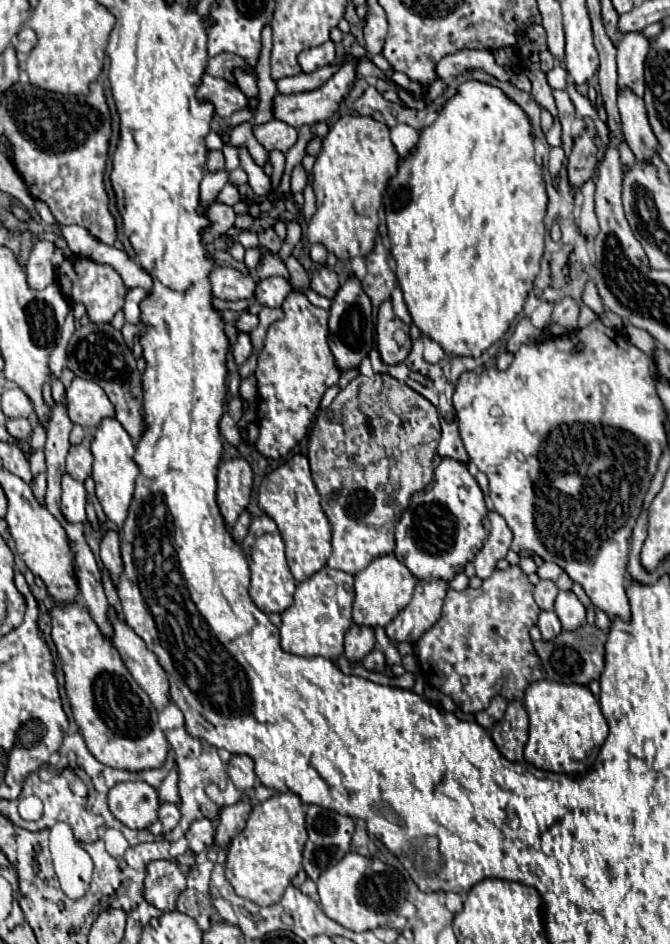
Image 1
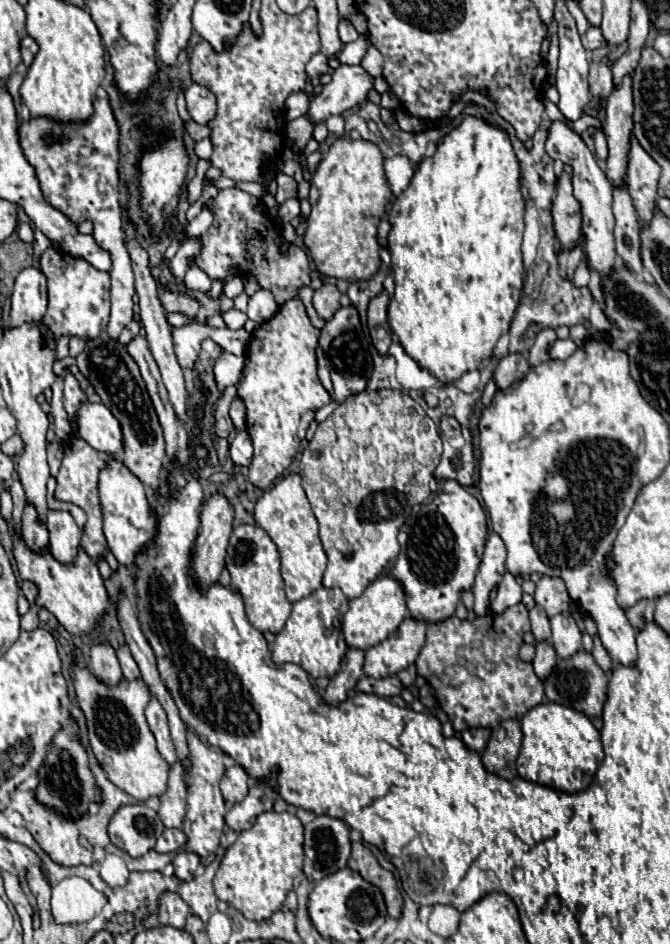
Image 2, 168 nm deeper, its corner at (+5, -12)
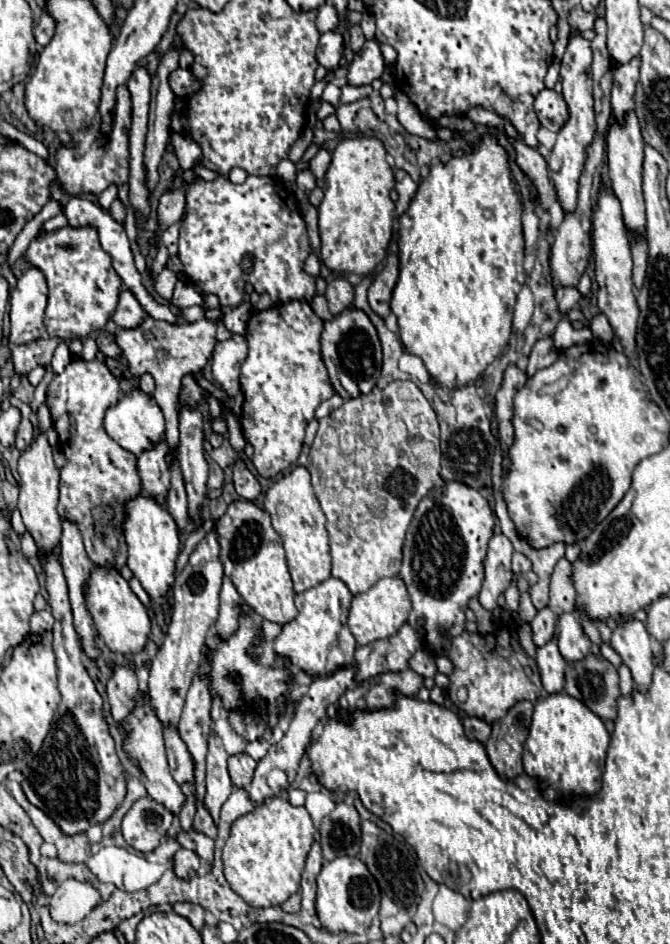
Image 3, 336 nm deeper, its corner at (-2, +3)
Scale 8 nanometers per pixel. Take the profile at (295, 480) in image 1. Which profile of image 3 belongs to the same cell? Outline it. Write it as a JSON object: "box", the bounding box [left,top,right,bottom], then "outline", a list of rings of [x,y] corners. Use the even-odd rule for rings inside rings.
{"box":[265,466,331,592],"outline":[[[295,466],[289,474],[285,474],[279,482],[275,482],[265,494],[265,510],[271,516],[275,532],[281,536],[285,552],[287,552],[287,566],[293,578],[295,592],[305,592],[319,582],[331,576],[331,554],[329,554],[329,538],[325,530],[325,516],[315,498],[311,476],[307,468]]]}

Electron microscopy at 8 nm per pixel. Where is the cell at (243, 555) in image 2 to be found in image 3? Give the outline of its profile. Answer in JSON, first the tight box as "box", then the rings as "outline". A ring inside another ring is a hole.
{"box":[215,500,297,624],"outline":[[[237,500],[231,502],[227,506],[227,512],[215,522],[215,534],[217,534],[217,542],[221,546],[219,558],[223,562],[223,572],[227,578],[231,578],[233,586],[237,588],[237,592],[241,594],[241,598],[245,600],[245,604],[261,618],[271,620],[275,624],[287,624],[297,616],[297,608],[295,608],[295,590],[293,590],[293,582],[287,570],[287,562],[285,562],[285,550],[283,544],[279,540],[279,534],[273,530],[271,520],[267,516],[265,510],[257,508],[253,502],[249,500]]]}

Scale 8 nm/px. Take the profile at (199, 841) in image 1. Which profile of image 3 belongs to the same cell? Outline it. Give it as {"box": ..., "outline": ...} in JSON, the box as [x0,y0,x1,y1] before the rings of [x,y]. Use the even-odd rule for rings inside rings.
{"box":[173,848,199,880],"outline":[[[181,848],[175,858],[173,858],[173,872],[177,874],[177,878],[181,880],[189,880],[197,874],[199,870],[199,856],[195,856],[195,852]]]}

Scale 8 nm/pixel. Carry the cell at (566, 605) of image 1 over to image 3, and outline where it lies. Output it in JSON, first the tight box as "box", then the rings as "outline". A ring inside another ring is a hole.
{"box":[557,614,591,662],"outline":[[[561,614],[557,642],[559,642],[559,652],[567,662],[583,660],[591,648],[591,642],[585,636],[581,622],[575,618],[575,614]]]}

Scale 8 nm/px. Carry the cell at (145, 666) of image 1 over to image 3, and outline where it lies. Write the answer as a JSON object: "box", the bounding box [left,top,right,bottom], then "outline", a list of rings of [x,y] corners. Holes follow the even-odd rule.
{"box":[163,724,193,784],"outline":[[[163,724],[163,732],[165,732],[165,752],[167,752],[171,776],[175,778],[177,784],[191,782],[193,764],[191,764],[191,756],[187,752],[187,746],[183,744],[183,740],[179,740],[177,730],[167,728],[167,724]]]}

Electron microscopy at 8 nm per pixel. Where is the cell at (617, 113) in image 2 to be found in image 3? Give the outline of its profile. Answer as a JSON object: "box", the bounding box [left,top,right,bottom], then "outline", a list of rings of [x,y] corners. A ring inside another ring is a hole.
{"box":[607,112,645,236],"outline":[[[635,112],[627,116],[627,128],[615,128],[615,122],[607,132],[607,158],[609,158],[609,176],[613,182],[613,192],[623,208],[623,220],[629,236],[645,236],[645,202],[641,192],[641,164],[643,164],[643,136]]]}

